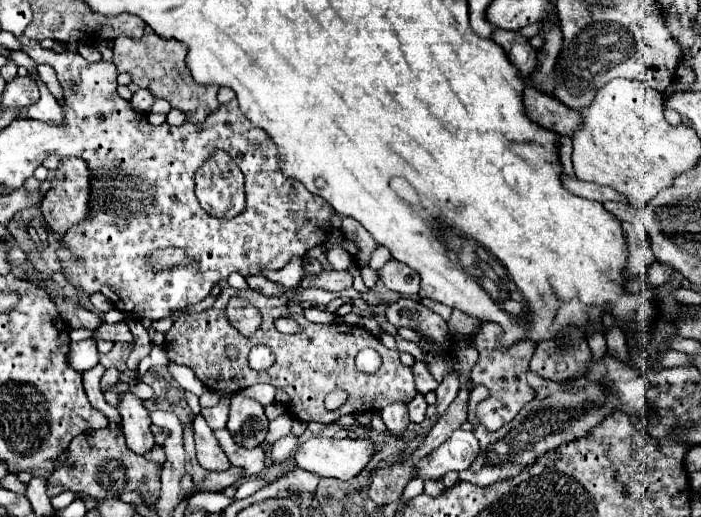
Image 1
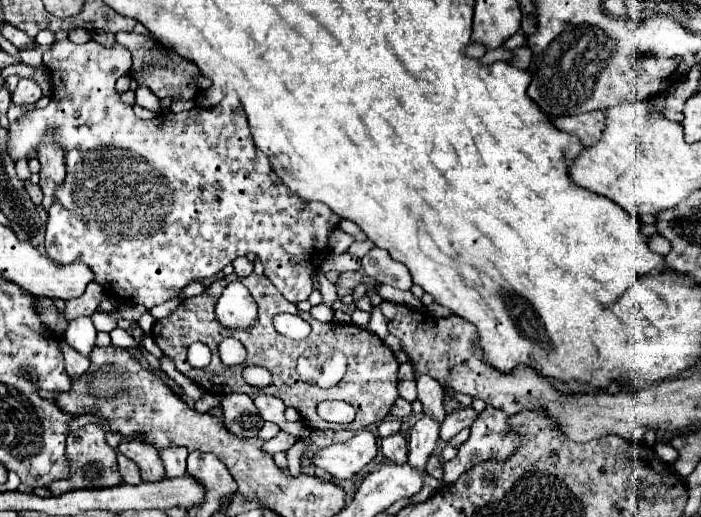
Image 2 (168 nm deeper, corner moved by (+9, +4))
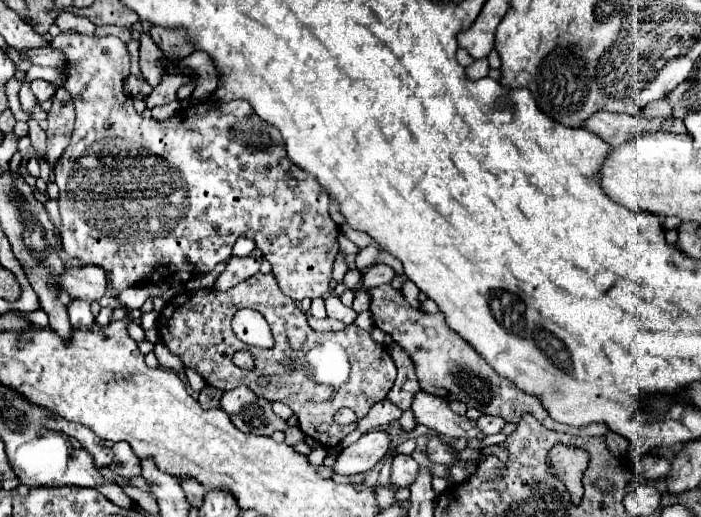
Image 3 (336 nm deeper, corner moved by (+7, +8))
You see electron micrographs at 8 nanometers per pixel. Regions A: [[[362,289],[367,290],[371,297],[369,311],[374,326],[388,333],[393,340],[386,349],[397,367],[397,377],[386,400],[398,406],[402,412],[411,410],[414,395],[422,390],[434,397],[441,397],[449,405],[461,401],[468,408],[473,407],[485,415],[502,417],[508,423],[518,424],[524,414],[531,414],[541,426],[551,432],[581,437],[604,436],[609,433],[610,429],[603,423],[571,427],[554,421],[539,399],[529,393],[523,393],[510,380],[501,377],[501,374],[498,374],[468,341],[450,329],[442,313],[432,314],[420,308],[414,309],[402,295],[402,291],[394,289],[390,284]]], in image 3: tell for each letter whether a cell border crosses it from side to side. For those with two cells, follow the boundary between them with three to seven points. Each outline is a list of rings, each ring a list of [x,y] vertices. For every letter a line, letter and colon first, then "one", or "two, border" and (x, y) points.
A: two, border (393, 342), (399, 344), (412, 361), (414, 374), (420, 389)

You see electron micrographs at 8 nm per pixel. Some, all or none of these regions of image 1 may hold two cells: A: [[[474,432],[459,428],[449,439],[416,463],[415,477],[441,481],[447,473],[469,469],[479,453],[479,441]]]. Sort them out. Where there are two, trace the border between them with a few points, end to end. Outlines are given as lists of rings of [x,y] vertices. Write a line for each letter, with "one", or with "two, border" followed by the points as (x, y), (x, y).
A: one

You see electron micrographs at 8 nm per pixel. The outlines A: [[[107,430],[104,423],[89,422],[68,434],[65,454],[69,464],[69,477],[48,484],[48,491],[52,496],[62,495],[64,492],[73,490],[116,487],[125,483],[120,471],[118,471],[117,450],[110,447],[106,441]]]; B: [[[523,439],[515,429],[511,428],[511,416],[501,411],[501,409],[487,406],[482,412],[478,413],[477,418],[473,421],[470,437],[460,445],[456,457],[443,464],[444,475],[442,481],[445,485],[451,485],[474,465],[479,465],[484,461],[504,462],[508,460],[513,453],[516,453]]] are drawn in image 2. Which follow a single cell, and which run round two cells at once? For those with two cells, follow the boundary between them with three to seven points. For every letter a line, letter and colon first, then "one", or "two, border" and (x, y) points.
A: one
B: one

